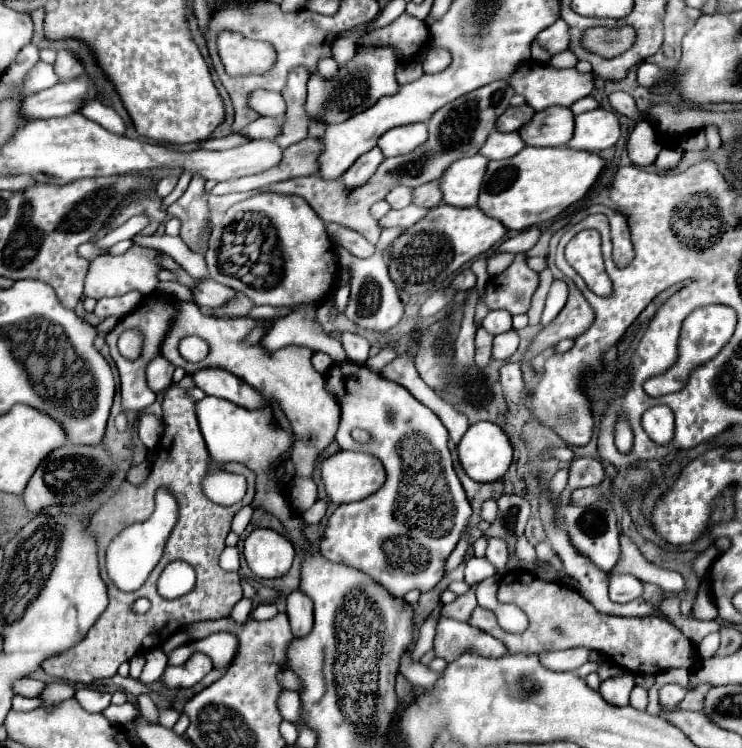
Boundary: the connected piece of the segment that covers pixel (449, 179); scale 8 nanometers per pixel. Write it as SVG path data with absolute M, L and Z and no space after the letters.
M483 155L463 157L449 165L447 173L439 179L443 203L451 207L473 207L477 203L481 179L489 159Z

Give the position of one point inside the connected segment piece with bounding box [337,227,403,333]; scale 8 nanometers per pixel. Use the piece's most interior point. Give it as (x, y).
(375, 305)

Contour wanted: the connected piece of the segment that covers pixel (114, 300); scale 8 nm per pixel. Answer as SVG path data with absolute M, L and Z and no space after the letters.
M127 293L123 297L103 297L97 301L97 307L95 307L95 315L105 319L105 317L125 317L143 297L139 293Z

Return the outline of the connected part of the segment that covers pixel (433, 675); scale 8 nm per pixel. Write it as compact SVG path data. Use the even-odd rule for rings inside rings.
M405 651L399 659L399 673L415 687L421 687L421 689L429 689L429 687L435 687L435 681L441 677L441 673L437 671L431 671L429 667L421 665L419 661L413 661L411 653Z

